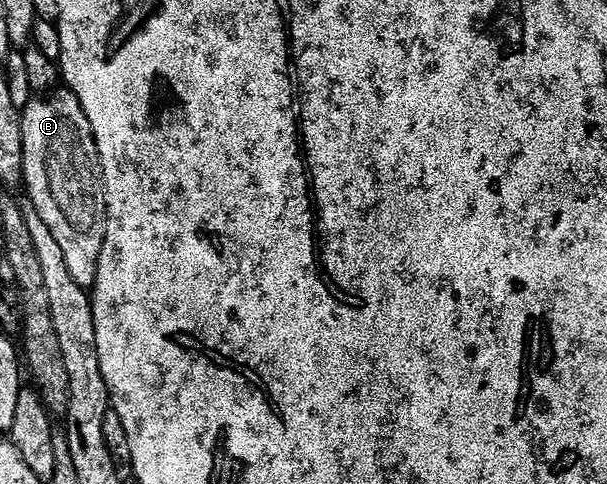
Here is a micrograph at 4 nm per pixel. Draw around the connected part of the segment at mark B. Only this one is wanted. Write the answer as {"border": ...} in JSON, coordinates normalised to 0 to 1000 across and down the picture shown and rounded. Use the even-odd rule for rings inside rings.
{"border":[[[109,180],[99,182],[82,196],[59,198],[38,223],[35,240],[38,246],[35,254],[35,279],[38,281],[38,382],[41,393],[44,390],[43,413],[58,430],[61,444],[68,444],[68,452],[74,452],[74,469],[81,469],[81,477],[87,477],[87,494],[94,494],[100,519],[107,519],[107,552],[114,552],[114,568],[120,568],[120,585],[127,585],[137,597],[148,601],[157,593],[160,543],[166,535],[166,510],[173,502],[173,477],[176,475],[176,399],[170,390],[170,347],[163,341],[163,314],[160,312],[160,295],[153,279],[153,262],[147,262],[147,246],[127,205],[127,196]]]}

